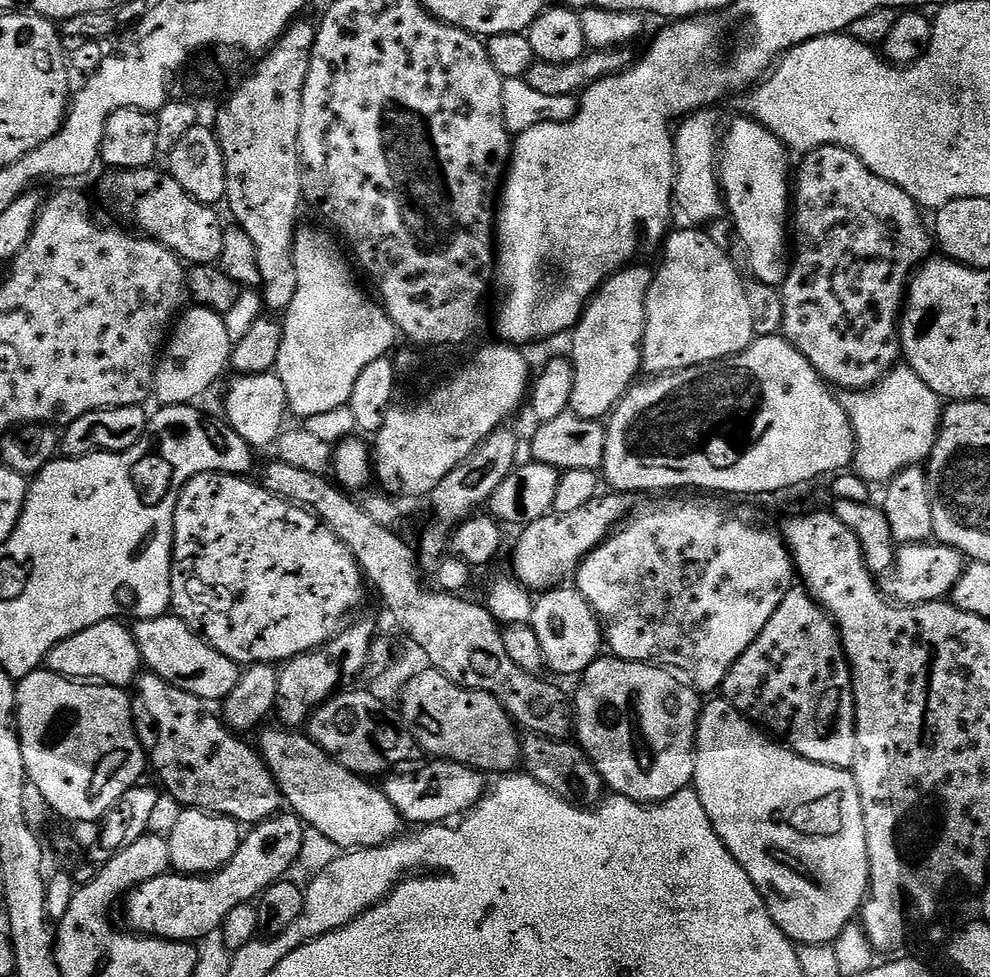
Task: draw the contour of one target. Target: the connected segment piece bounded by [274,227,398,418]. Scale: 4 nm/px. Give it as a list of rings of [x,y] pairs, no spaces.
[[[301,227],[296,234],[294,270],[298,270],[298,294],[294,294],[294,302],[282,320],[284,341],[274,369],[286,388],[293,417],[307,418],[345,407],[358,374],[370,362],[385,359],[398,341],[395,323],[383,303],[372,301],[360,289],[349,257],[340,253],[341,245],[337,244],[320,228]]]

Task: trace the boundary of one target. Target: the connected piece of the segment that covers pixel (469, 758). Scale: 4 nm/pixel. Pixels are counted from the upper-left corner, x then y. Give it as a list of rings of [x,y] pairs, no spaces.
[[[435,670],[420,672],[404,688],[402,719],[429,757],[468,764],[485,774],[512,774],[521,763],[517,725],[494,697],[463,688]]]

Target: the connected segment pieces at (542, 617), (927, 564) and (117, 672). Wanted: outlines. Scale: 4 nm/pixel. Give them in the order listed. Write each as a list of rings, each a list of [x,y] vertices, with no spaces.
[[[557,586],[541,595],[533,603],[530,621],[537,635],[547,667],[553,668],[557,677],[562,674],[583,674],[602,656],[602,625],[596,611],[588,605],[586,598],[574,594],[568,586]]]
[[[902,544],[896,549],[896,557],[888,572],[879,577],[880,591],[897,605],[925,604],[951,597],[958,578],[962,578],[966,557],[956,548],[947,544]]]
[[[115,619],[98,622],[98,626],[90,626],[58,642],[54,650],[50,650],[46,668],[49,672],[56,672],[77,682],[99,682],[110,684],[114,688],[127,689],[128,683],[132,679],[133,683],[141,675],[142,661],[136,639],[132,637],[132,628]]]

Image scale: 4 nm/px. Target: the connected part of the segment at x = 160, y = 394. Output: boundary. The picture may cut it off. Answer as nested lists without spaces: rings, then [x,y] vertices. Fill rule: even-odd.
[[[192,306],[192,309],[190,308],[177,319],[162,349],[160,363],[156,366],[154,396],[155,399],[160,399],[159,403],[164,406],[196,402],[196,399],[223,374],[224,368],[226,372],[232,359],[234,342],[230,338],[230,330],[226,330],[226,322],[223,315],[209,308],[201,308],[199,306]]]

